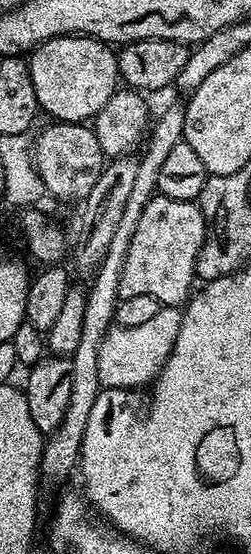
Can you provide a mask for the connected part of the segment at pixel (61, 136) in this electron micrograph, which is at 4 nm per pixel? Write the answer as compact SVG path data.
M61 121L50 124L31 142L32 163L48 195L56 192L76 203L83 202L94 183L98 183L106 164L102 147L98 147L98 135L95 128L84 123Z

